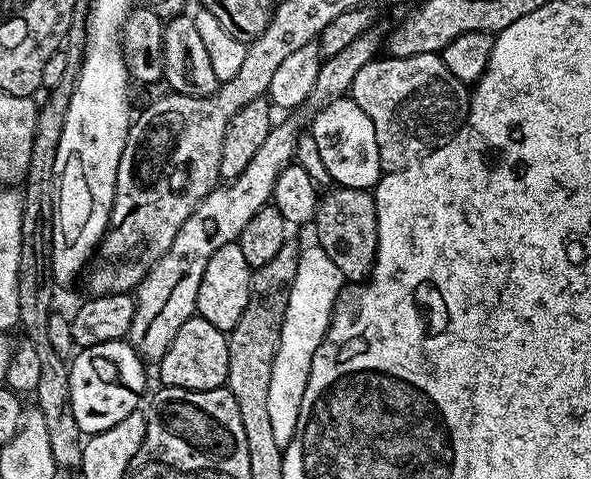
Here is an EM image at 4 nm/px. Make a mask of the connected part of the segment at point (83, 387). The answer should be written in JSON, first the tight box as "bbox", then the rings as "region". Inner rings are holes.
{"bbox":[69,339,147,437],"region":[[[126,339],[101,342],[74,353],[69,364],[69,402],[84,437],[118,429],[118,424],[139,404],[139,395],[147,384],[146,367],[143,357]]]}

